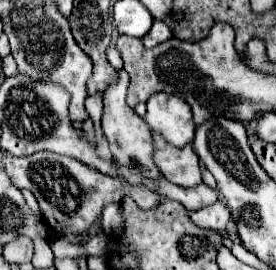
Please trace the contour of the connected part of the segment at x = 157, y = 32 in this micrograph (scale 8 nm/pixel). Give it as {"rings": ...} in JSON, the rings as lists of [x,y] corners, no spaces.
{"rings":[[[155,20],[149,34],[143,36],[143,46],[145,48],[155,48],[161,42],[167,42],[169,38],[173,38],[173,32],[169,30],[169,26],[163,20]]]}

